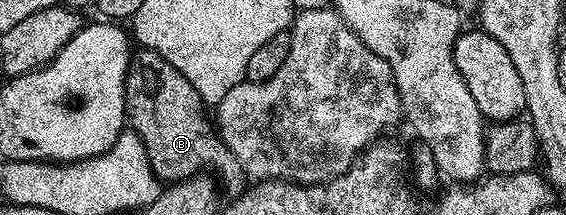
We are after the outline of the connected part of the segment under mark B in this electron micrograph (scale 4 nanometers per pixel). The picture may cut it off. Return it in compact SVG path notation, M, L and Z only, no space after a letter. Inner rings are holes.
M139 49L131 56L127 70L126 118L130 130L135 131L145 145L145 153L155 170L155 176L168 184L180 183L183 179L198 176L208 167L217 176L218 182L231 197L242 195L245 176L237 157L219 138L218 130L209 118L203 99L185 81L185 77L165 57L156 51Z

